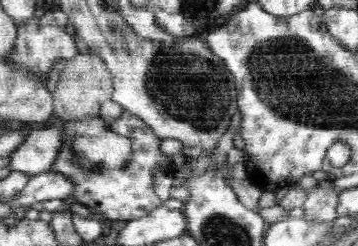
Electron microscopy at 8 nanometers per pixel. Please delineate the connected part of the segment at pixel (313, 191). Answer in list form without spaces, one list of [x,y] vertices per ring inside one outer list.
[[[324,181],[309,189],[307,199],[303,203],[303,218],[309,222],[333,222],[336,219],[336,207],[339,194],[342,192],[335,188],[332,181]]]

